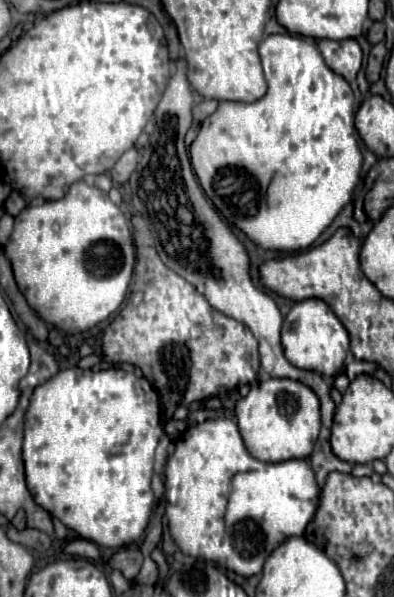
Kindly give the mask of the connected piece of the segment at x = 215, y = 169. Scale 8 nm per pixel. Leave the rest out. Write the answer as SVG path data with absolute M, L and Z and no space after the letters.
M290 33L267 35L267 39L259 43L259 55L269 85L267 93L253 103L221 101L217 111L203 121L199 135L191 145L191 163L203 191L229 223L239 227L264 250L299 251L307 249L323 233L311 219L311 183L315 183L319 215L333 221L349 203L359 181L363 157L353 125L353 91L341 75L335 75L325 65L312 38Z

